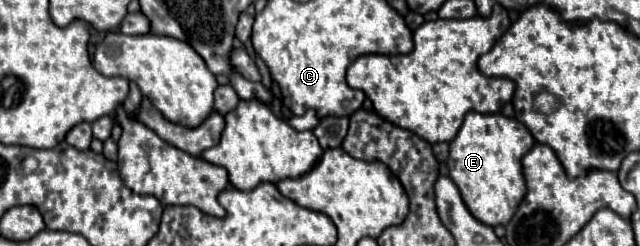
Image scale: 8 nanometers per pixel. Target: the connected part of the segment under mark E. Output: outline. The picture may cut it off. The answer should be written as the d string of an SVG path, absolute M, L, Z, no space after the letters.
M500 113L466 115L458 135L450 141L448 171L452 181L460 189L468 211L480 223L496 227L506 225L512 219L526 193L520 159L532 145L534 137L514 117L504 117Z

